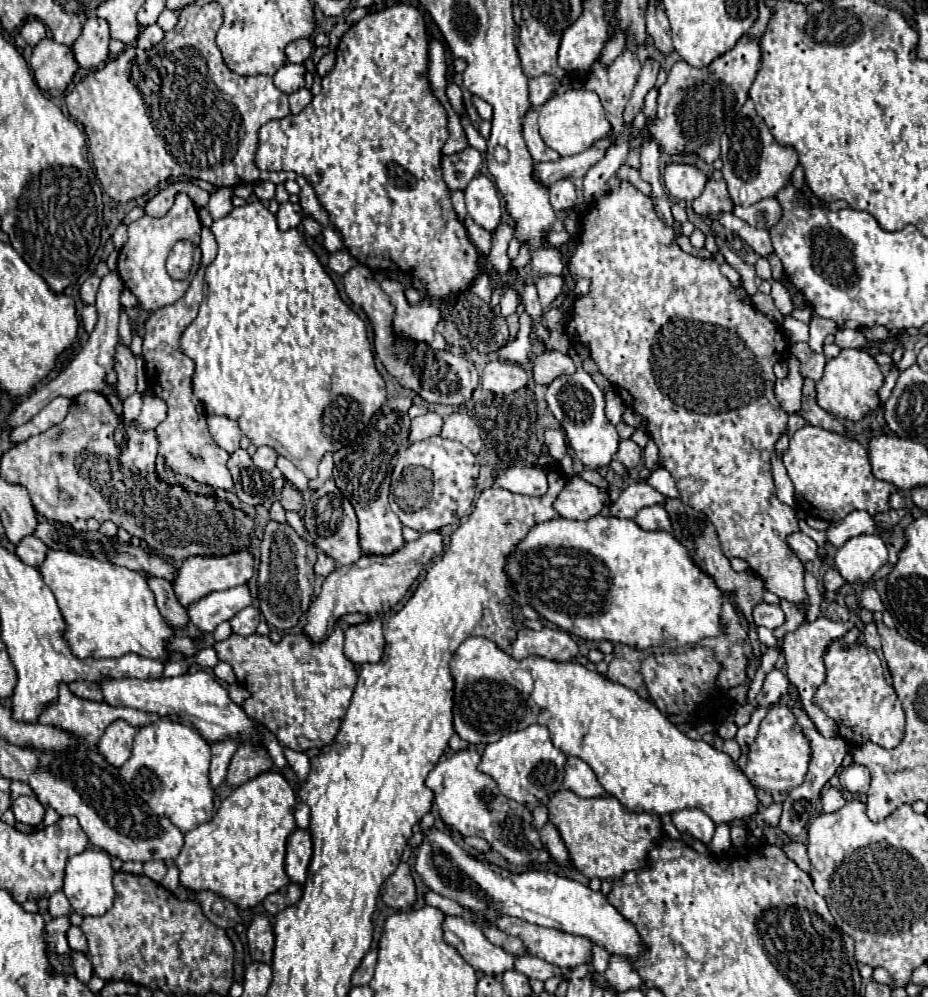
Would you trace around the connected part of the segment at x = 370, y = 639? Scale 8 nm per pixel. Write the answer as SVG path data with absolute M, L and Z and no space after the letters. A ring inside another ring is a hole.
M371 618L369 624L359 624L359 626L349 626L345 628L345 656L361 666L361 664L375 664L383 656L383 630L381 622L377 618Z

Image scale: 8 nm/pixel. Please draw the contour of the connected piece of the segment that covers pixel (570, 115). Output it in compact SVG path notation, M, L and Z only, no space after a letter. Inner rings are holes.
M569 88L565 94L551 98L539 110L539 132L549 148L561 156L575 156L591 148L597 140L607 138L611 124L605 116L603 104L595 92Z

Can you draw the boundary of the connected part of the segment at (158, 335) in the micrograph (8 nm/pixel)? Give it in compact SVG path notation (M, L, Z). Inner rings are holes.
M203 228L201 232L201 266L195 274L195 278L191 280L189 290L185 292L183 298L179 298L175 304L163 306L159 310L155 310L149 320L145 322L145 330L143 330L143 354L145 354L145 370L147 370L147 386L153 394L161 396L167 406L167 418L155 428L157 436L159 436L159 454L165 456L167 464L175 470L175 472L185 472L187 476L203 482L203 484L211 484L213 488L225 488L225 490L233 490L233 482L231 482L231 474L227 470L227 460L229 454L225 450L221 450L213 438L209 438L209 430L207 430L207 418L205 418L205 410L201 406L201 402L197 400L197 396L193 394L193 370L195 370L195 362L183 354L181 350L181 334L183 330L195 320L197 316L197 294L199 294L199 304L203 300L203 274L205 268L213 262L215 254L217 254L217 242L215 236L211 232L211 228Z

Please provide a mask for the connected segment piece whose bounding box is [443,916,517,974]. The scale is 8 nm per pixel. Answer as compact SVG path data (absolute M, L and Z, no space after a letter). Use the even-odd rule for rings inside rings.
M447 916L443 922L443 930L445 940L455 946L465 962L471 964L475 970L481 970L483 974L503 974L507 970L513 970L517 956L505 952L499 946L493 946L477 924L463 918Z

